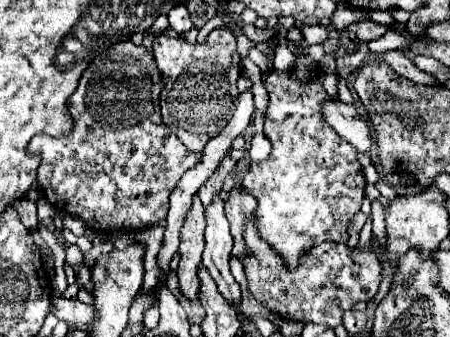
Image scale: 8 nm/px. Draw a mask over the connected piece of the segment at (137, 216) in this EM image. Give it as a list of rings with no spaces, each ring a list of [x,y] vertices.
[[[132,41],[118,43],[90,63],[80,79],[78,89],[68,99],[68,109],[76,121],[72,133],[58,139],[40,133],[28,145],[30,153],[42,153],[36,181],[40,183],[46,199],[58,211],[82,219],[100,237],[112,237],[118,231],[140,231],[164,221],[172,189],[184,171],[202,159],[202,153],[186,151],[186,147],[178,143],[178,137],[162,123],[158,111],[160,91],[162,77],[156,69],[154,57]]]

